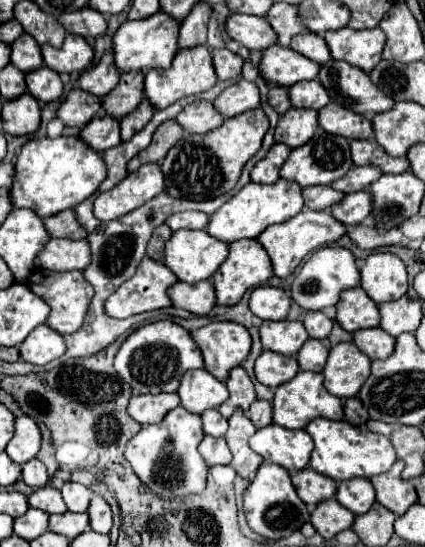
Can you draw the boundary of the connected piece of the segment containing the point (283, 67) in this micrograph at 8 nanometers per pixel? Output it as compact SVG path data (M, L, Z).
M274 44L272 48L262 50L258 72L266 82L274 82L278 86L290 88L296 82L314 80L320 72L320 64L314 64L312 60L290 48L282 48Z

